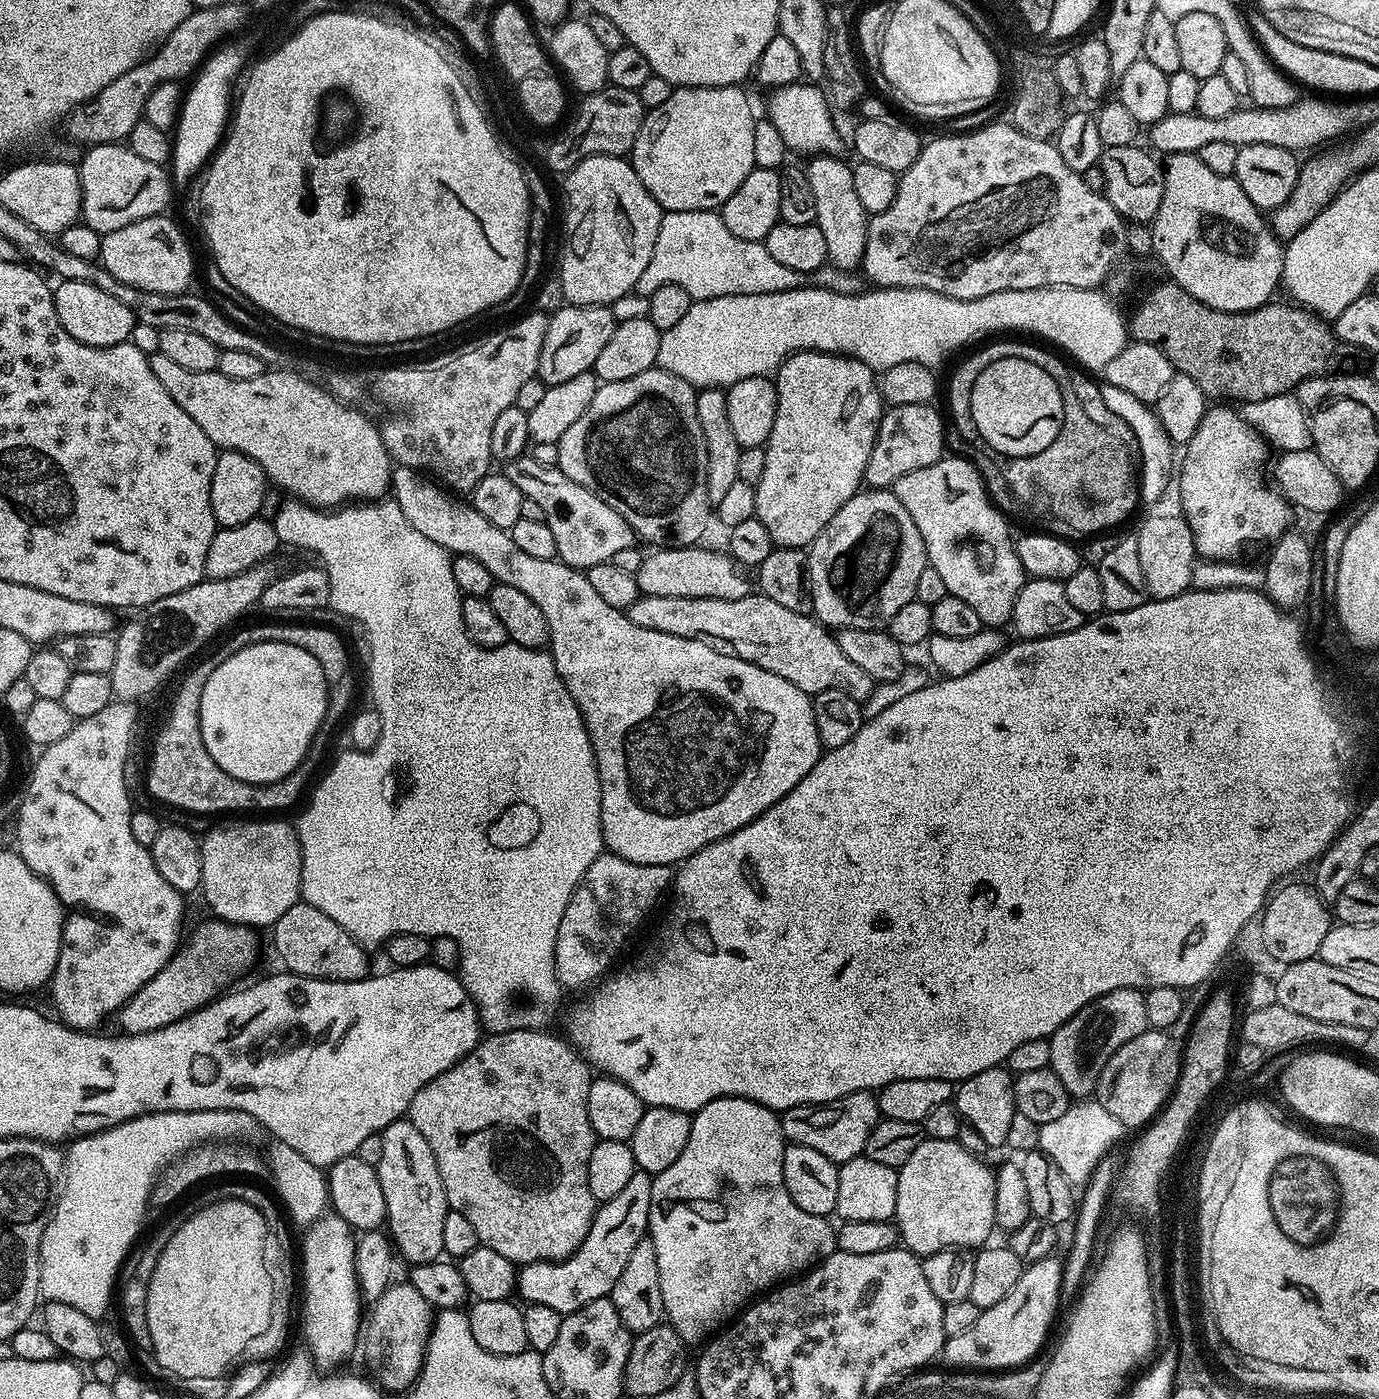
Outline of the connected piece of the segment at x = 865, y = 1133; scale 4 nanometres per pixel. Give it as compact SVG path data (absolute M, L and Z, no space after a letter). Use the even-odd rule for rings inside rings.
M871 1091L851 1092L849 1096L825 1104L794 1106L779 1113L779 1118L785 1141L798 1146L810 1146L810 1150L826 1154L826 1158L833 1160L837 1166L855 1156L864 1155L866 1138L870 1138L874 1126L882 1119L879 1099Z

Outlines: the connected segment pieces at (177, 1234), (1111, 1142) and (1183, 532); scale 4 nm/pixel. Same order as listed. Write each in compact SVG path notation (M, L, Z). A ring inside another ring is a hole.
M219 1199L213 1204L206 1205L205 1208L198 1209L193 1216L183 1217L180 1220L178 1230L174 1230L170 1242L166 1242L166 1250L162 1250L162 1254L158 1258L158 1266L154 1266L154 1274L150 1278L150 1290L146 1294L146 1322L150 1326L150 1338L152 1339L151 1355L156 1356L154 1360L157 1365L168 1364L168 1368L174 1369L174 1374L180 1376L211 1376L212 1372L220 1372L220 1368L224 1368L224 1364L228 1364L228 1360L232 1359L245 1341L251 1340L252 1336L261 1333L270 1321L268 1318L269 1280L265 1275L270 1264L264 1258L266 1240L269 1241L270 1238L268 1225L262 1218L262 1214L258 1214L258 1210L254 1210L254 1206L250 1206L244 1199Z
M1080 1100L1069 1105L1068 1110L1057 1121L1040 1125L1039 1151L1050 1159L1067 1181L1074 1186L1085 1185L1094 1168L1108 1156L1128 1129L1108 1112L1097 1100Z
M1175 515L1152 516L1135 533L1147 595L1154 600L1174 598L1192 588L1192 569L1198 563L1196 543L1188 521L1183 515Z

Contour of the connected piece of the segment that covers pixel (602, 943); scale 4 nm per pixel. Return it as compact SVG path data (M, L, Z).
M607 850L601 852L598 858L594 858L594 862L590 862L590 870L582 874L582 882L578 882L570 898L570 906L566 906L566 914L562 914L562 922L558 922L554 962L556 963L556 979L561 985L565 989L580 988L583 984L590 986L599 981L613 967L611 964L619 958L620 951L628 944L628 939L647 922L648 915L659 906L664 891L667 888L669 891L673 884L674 872L667 864L630 862Z

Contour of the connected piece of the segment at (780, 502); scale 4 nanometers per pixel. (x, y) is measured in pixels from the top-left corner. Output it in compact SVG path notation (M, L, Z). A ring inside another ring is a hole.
M795 352L774 373L778 410L764 448L766 470L756 486L756 515L770 530L773 545L807 549L817 534L861 491L866 462L878 434L882 401L877 373L853 356L835 352Z

